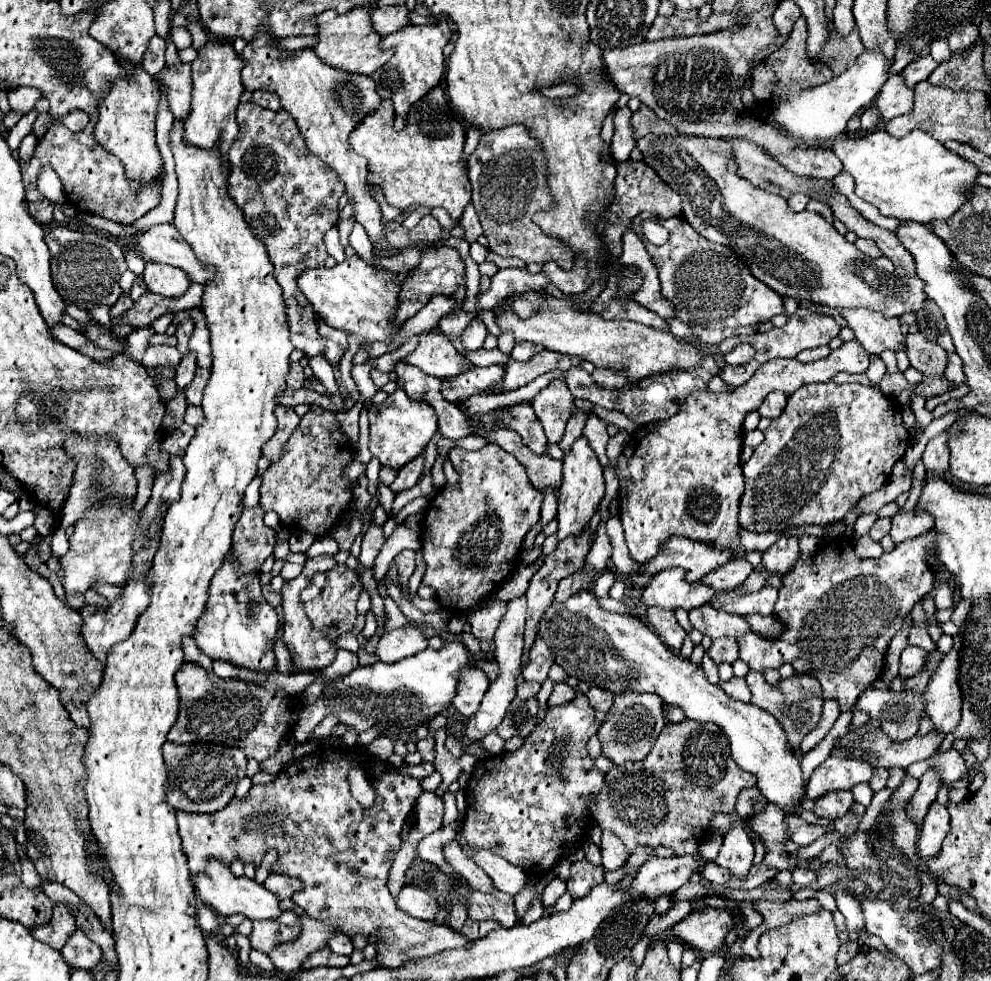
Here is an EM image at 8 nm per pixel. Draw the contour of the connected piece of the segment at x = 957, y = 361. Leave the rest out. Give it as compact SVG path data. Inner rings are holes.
M957 352L949 354L945 376L949 376L949 380L953 380L953 384L957 384L957 386L961 384L961 358L957 356Z

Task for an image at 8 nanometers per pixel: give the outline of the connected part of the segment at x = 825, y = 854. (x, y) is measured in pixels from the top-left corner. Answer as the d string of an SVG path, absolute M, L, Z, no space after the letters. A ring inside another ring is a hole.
M830 845L826 847L816 858L815 860L818 860L822 863L826 863L829 861L838 862L838 864L846 866L845 861L839 852L837 850L837 847L834 845Z

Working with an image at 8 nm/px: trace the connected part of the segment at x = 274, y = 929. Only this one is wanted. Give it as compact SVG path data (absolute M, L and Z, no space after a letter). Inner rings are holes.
M277 920L253 922L253 932L251 932L249 940L255 950L269 954L275 946L295 940L299 936L299 932L301 932L299 922L297 922L297 926L285 926Z

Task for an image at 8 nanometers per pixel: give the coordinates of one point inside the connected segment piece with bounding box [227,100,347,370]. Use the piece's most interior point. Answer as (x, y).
(289, 197)

